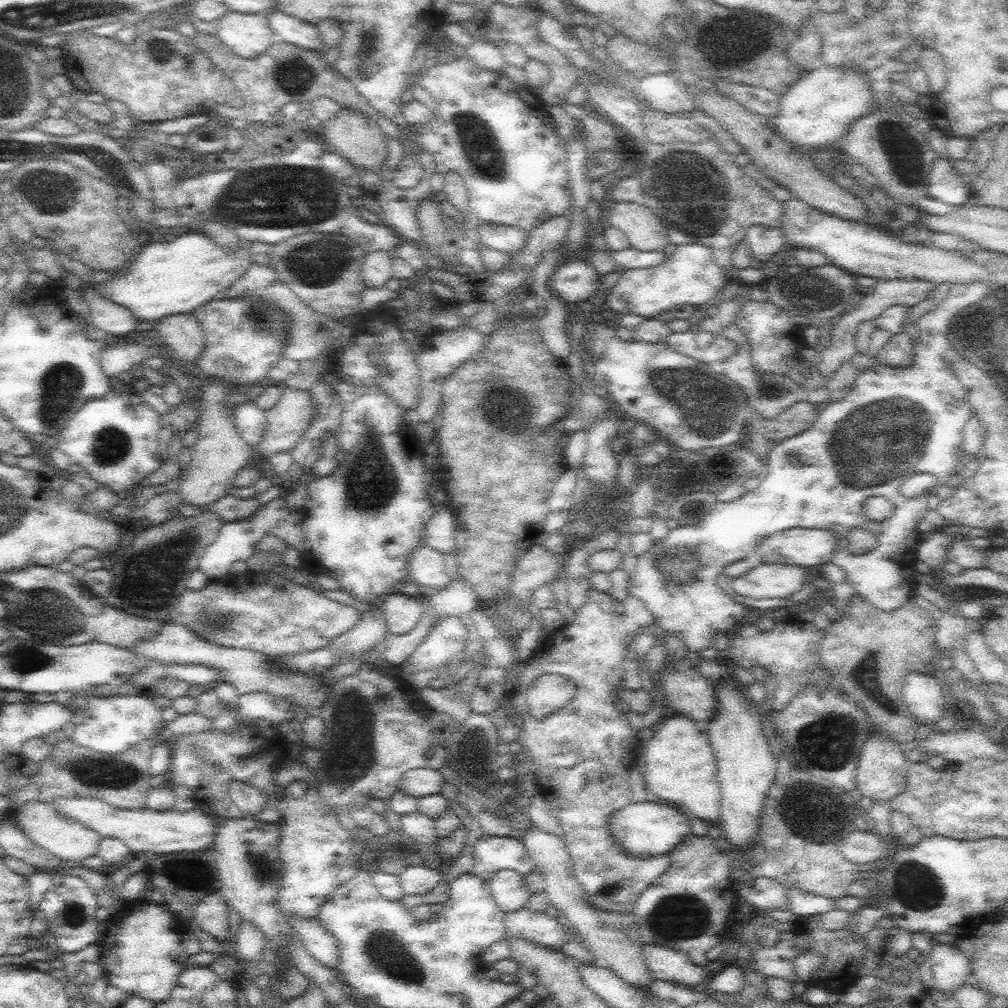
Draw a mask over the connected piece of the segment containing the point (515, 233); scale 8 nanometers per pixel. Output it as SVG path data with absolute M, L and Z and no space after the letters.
M489 224L479 228L481 242L503 253L517 253L528 240L529 232L517 226Z

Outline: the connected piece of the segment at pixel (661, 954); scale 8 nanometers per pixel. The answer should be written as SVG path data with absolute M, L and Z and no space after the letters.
M643 944L646 964L655 979L667 980L685 987L702 987L707 974L705 966L694 964L688 954L658 944Z

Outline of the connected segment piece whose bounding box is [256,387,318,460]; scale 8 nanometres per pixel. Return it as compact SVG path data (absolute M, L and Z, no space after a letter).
M285 387L278 404L267 412L268 426L262 442L256 446L256 456L268 460L276 453L294 451L308 432L316 409L312 390Z

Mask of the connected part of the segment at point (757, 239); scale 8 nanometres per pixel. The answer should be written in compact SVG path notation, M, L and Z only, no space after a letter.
M754 225L748 229L746 238L753 256L766 263L783 253L786 238L780 227Z

